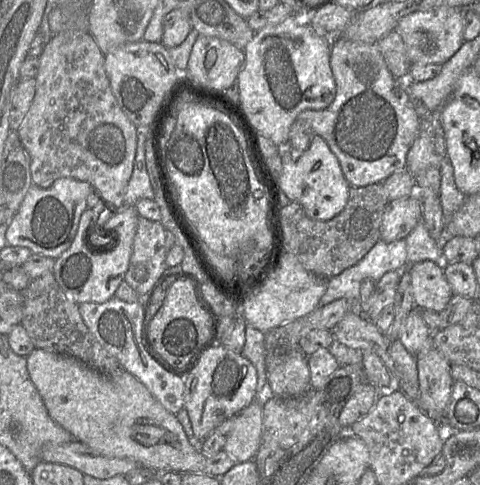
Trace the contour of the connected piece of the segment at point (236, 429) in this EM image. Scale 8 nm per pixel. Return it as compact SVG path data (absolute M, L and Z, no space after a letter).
M253 401L240 413L232 430L226 436L224 451L240 462L253 460L262 441L262 404Z

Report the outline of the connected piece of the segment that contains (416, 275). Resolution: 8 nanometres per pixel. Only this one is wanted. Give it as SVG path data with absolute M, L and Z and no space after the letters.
M429 260L409 265L414 306L420 310L439 313L454 295L444 276L444 265Z

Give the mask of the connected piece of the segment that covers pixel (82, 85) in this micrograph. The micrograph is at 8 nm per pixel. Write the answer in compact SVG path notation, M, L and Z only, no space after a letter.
M63 31L52 35L38 58L35 95L17 130L30 156L32 183L47 188L58 178L86 181L106 203L116 209L123 207L125 190L133 170L137 128L124 114L112 93L104 68L105 55L89 32Z

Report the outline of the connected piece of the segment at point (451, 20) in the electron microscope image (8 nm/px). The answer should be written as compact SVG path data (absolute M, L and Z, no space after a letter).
M440 6L402 17L395 30L402 38L411 65L440 64L448 61L462 46L464 20L460 8Z

